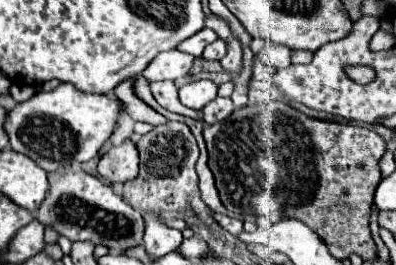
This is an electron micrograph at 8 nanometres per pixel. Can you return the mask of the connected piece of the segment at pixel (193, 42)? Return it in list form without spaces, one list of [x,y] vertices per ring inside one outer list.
[[[203,28],[203,30],[199,30],[195,36],[183,40],[183,44],[179,44],[179,50],[181,50],[181,52],[187,52],[187,54],[191,54],[191,56],[195,56],[195,58],[199,58],[199,56],[203,54],[203,48],[205,48],[207,44],[211,44],[215,38],[217,38],[215,32],[211,32],[209,28]]]

